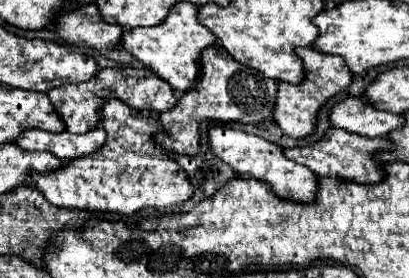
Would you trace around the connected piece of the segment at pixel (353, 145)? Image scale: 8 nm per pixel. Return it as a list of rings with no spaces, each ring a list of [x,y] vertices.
[[[331,127],[321,141],[307,147],[291,147],[291,149],[285,147],[283,155],[299,165],[309,167],[317,177],[339,177],[339,179],[347,179],[355,183],[375,183],[381,179],[381,171],[377,169],[379,161],[375,161],[373,153],[381,149],[391,149],[391,141],[387,141],[385,137],[367,139],[343,129]]]

